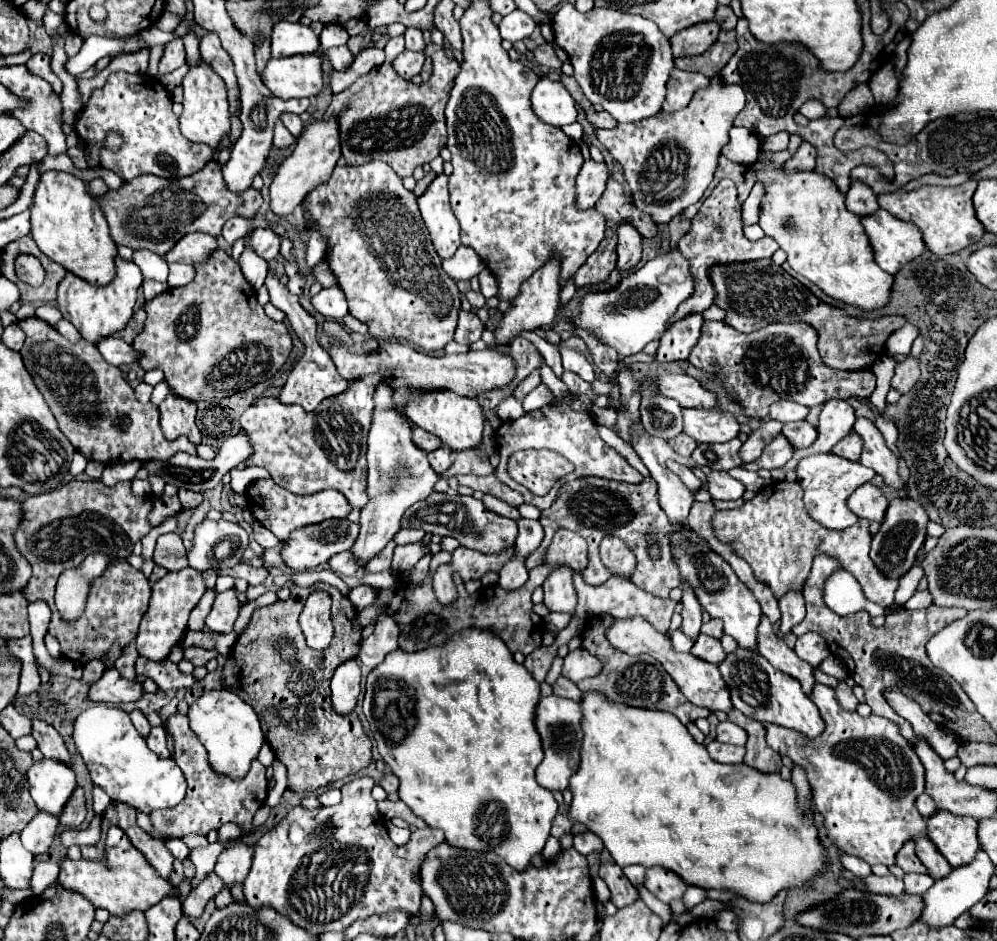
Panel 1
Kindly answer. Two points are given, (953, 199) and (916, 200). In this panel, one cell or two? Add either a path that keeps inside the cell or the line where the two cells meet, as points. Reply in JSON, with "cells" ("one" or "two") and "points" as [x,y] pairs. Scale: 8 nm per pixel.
{"cells":"one","points":[[924,212]]}

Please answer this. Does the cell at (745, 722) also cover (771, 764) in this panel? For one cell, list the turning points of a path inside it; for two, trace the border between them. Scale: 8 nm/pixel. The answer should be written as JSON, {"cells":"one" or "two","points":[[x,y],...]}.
{"cells":"one","points":[[760,743]]}

